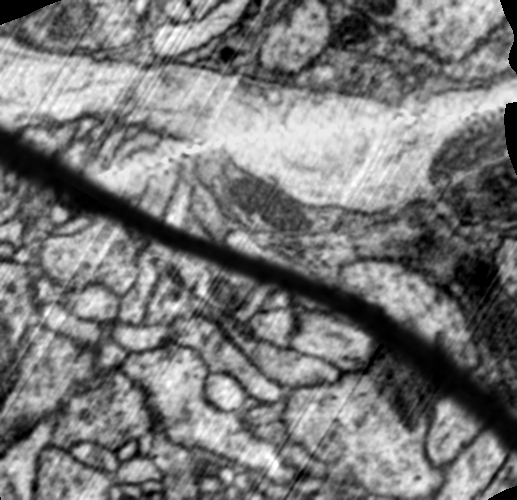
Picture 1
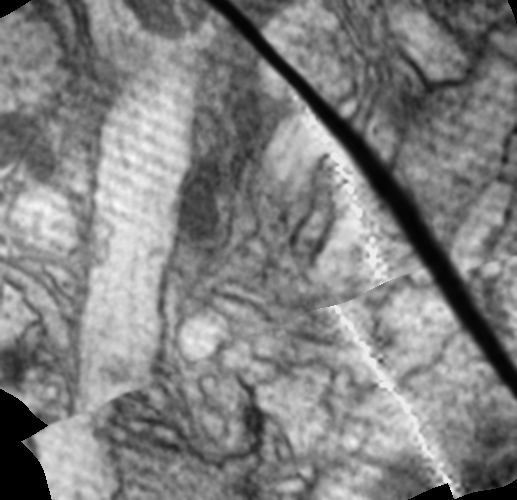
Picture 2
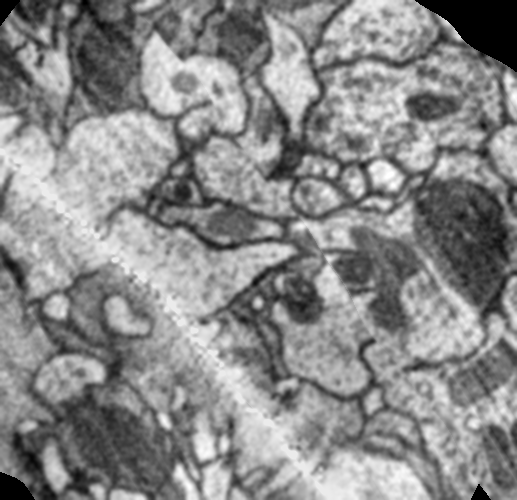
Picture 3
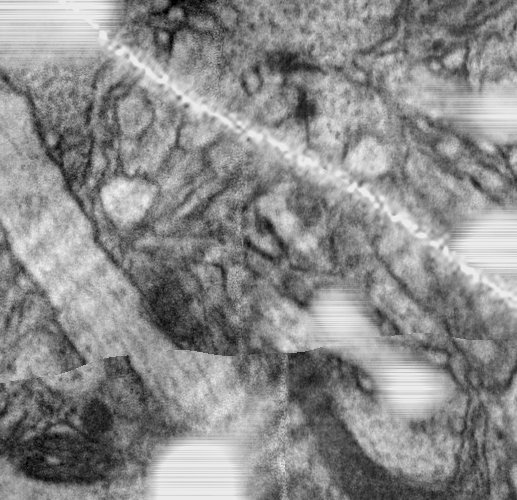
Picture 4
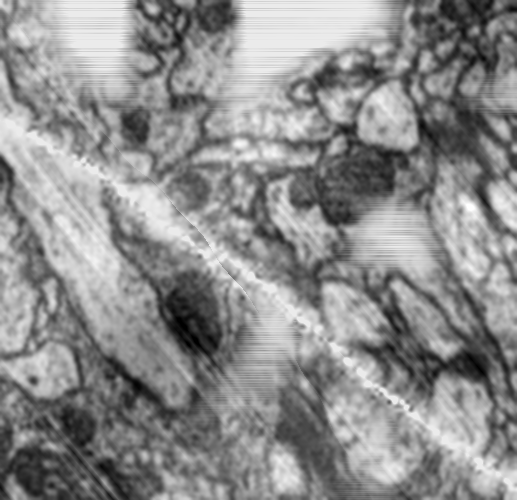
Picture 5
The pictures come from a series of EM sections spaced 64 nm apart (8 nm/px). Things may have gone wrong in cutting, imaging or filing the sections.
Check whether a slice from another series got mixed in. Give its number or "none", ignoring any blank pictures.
3

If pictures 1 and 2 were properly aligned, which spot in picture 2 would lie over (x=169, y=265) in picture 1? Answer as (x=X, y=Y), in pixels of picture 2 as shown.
(x=296, y=329)

